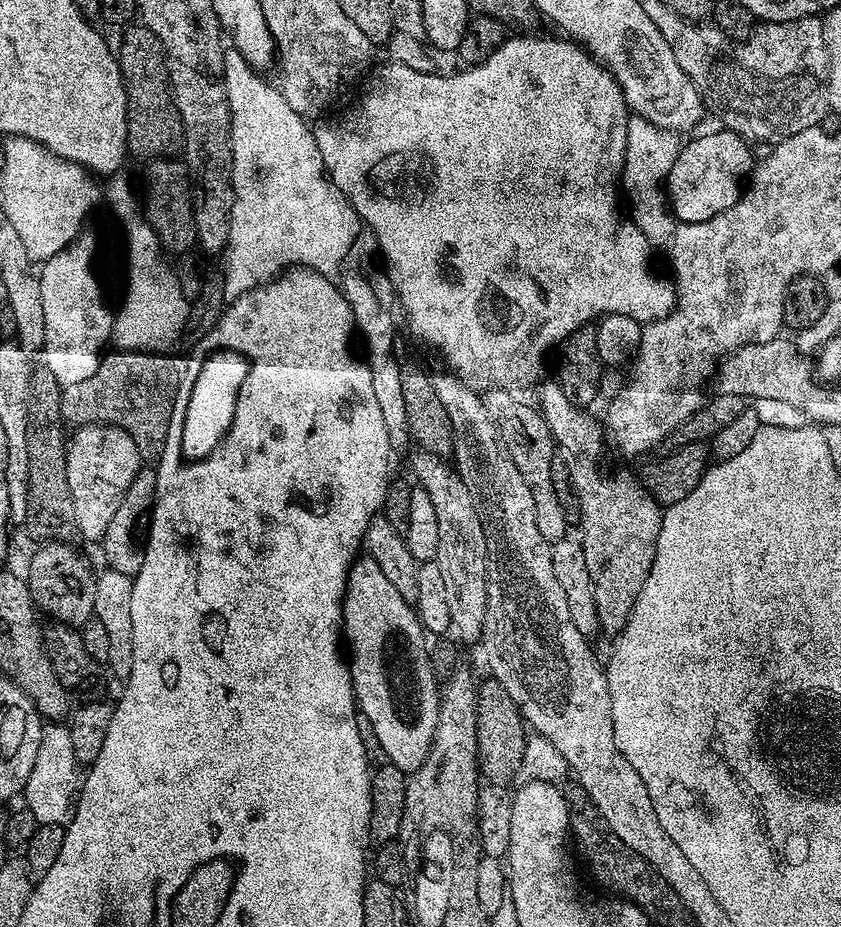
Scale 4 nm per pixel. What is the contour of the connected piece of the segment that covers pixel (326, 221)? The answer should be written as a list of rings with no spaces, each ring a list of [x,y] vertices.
[[[225,51],[224,89],[230,106],[234,204],[230,214],[230,234],[221,257],[220,278],[224,282],[224,298],[228,304],[298,265],[309,267],[328,279],[337,279],[353,242],[362,231],[357,212],[327,176],[324,156],[318,154],[316,134],[309,121],[290,110],[290,102],[286,102],[279,87],[272,85],[271,88],[256,76],[259,76],[257,69],[250,67],[240,52]]]

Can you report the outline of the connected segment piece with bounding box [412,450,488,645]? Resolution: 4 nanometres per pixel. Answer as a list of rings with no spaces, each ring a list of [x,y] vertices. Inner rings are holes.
[[[420,450],[416,454],[412,460],[412,472],[420,479],[419,487],[428,493],[438,514],[435,563],[442,570],[442,578],[446,578],[451,631],[461,645],[475,645],[484,630],[484,615],[488,605],[488,539],[474,498],[470,490],[466,490],[466,482],[462,482],[455,467],[432,453]]]

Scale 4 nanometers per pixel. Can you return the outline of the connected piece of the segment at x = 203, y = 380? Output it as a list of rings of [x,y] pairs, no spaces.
[[[227,350],[213,352],[201,363],[198,378],[190,390],[190,402],[186,402],[186,418],[182,422],[180,450],[185,461],[206,458],[227,436],[248,366],[248,361],[240,353]]]

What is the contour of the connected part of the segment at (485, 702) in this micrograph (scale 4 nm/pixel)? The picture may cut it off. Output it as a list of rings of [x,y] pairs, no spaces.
[[[485,678],[479,681],[476,688],[476,741],[478,754],[476,760],[480,764],[480,775],[489,785],[508,786],[515,776],[521,775],[524,767],[524,742],[526,724],[522,719],[518,706],[510,694],[497,680]]]

